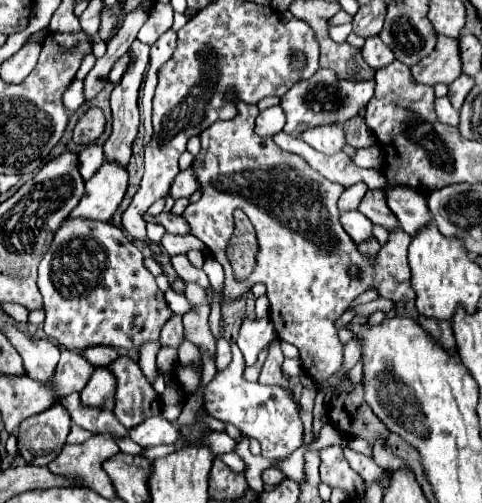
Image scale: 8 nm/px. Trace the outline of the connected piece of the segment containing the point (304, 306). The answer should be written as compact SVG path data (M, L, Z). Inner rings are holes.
M240 103L234 119L216 121L200 133L201 150L190 169L200 185L202 199L186 207L184 219L190 223L192 235L204 241L210 255L224 267L226 283L222 297L234 299L245 295L256 283L264 283L278 339L296 345L304 371L316 381L326 383L342 365L344 345L338 339L334 321L349 309L360 293L376 289L381 297L393 302L415 299L408 269L408 245L412 237L398 227L390 231L376 261L362 255L338 221L340 213L336 203L344 187L324 179L310 169L302 157L282 151L270 137L258 137L254 133L256 115L256 105ZM238 207L254 223L260 243L258 265L243 281L234 277L234 269L224 253L232 233L232 211ZM350 265L360 267L362 273L358 281L348 275Z

